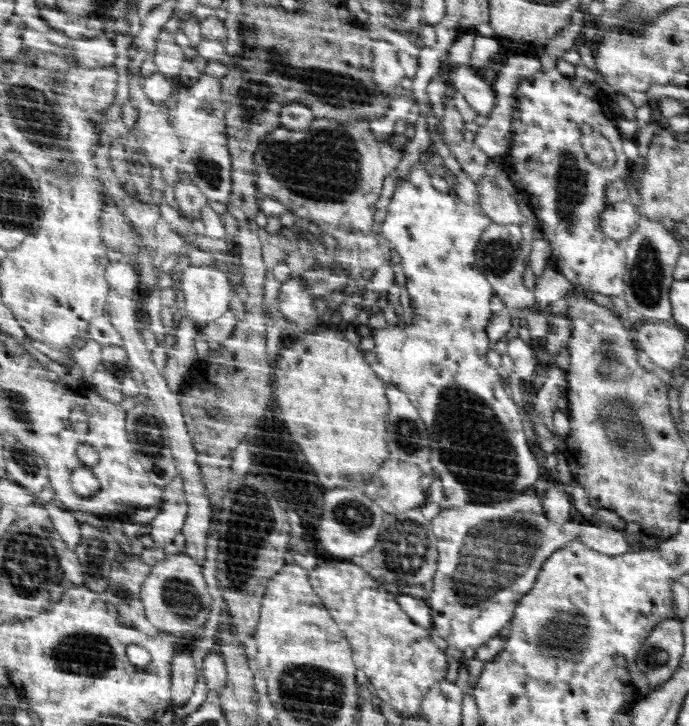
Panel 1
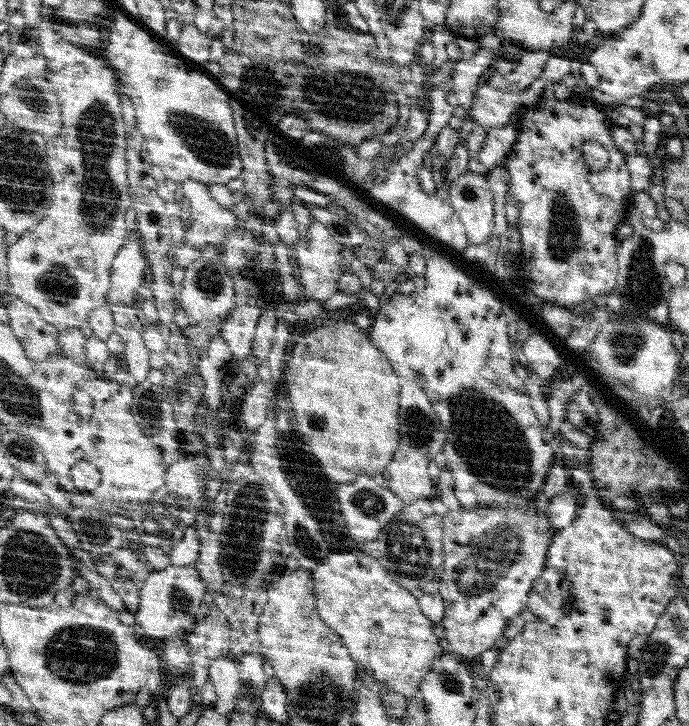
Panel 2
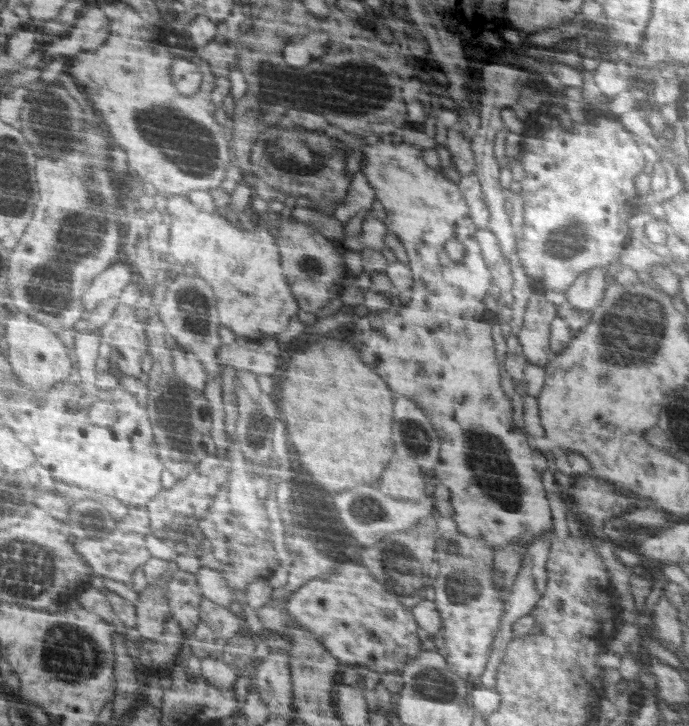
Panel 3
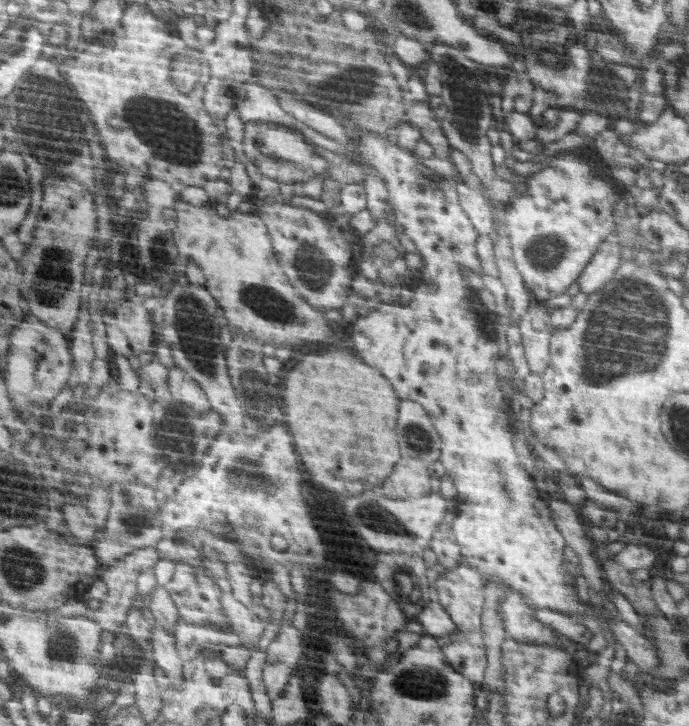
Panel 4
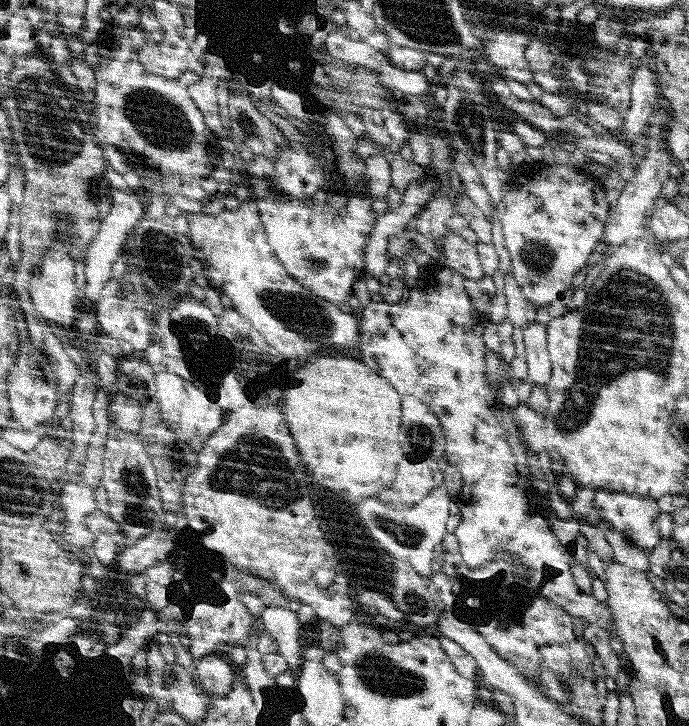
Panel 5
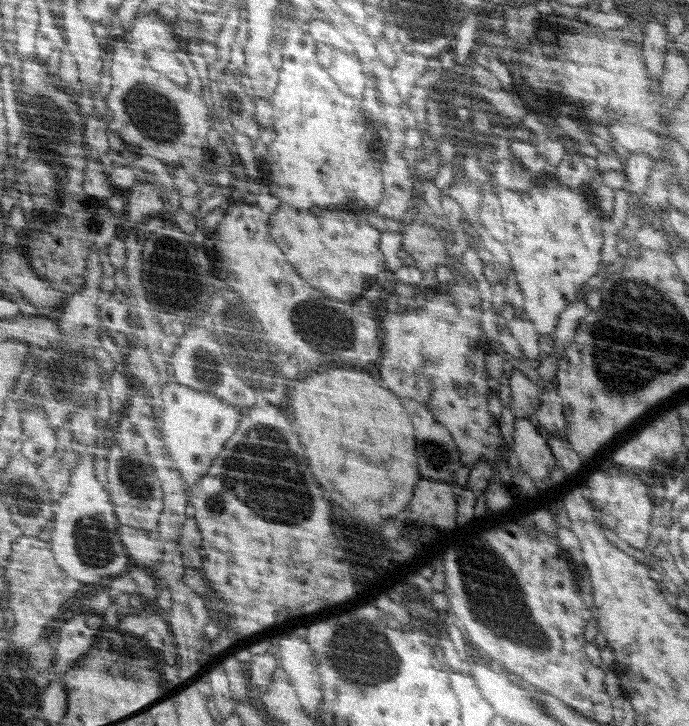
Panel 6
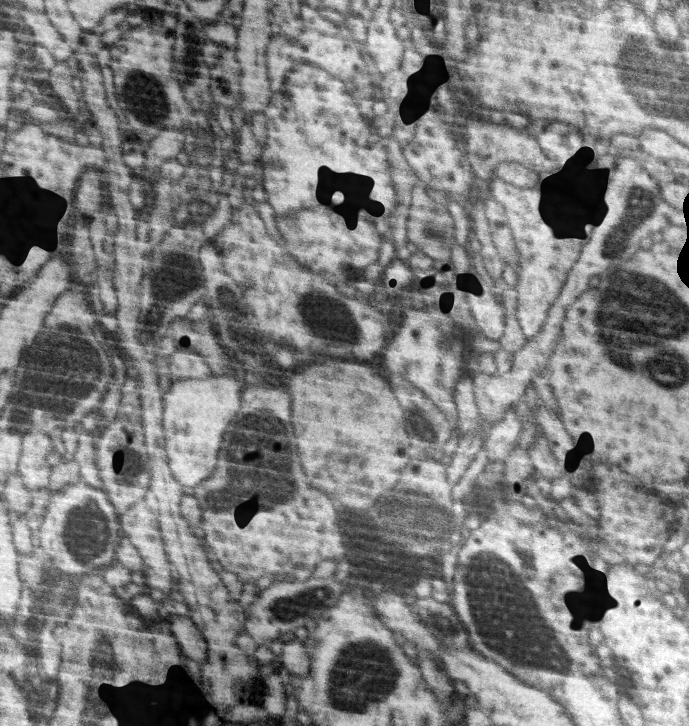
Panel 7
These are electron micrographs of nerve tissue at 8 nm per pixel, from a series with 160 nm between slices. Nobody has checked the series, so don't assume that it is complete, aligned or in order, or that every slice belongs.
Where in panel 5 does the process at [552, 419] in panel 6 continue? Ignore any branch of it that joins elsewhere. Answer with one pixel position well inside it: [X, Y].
[539, 365]

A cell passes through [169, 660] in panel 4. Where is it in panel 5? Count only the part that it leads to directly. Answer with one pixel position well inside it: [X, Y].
[187, 700]

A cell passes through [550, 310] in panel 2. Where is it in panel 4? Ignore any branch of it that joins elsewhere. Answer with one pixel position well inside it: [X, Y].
[600, 271]

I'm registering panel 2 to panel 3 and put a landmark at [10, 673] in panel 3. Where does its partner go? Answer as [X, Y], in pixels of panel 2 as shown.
[11, 672]

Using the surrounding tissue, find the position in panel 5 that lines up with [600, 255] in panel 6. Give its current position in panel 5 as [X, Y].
[593, 244]

